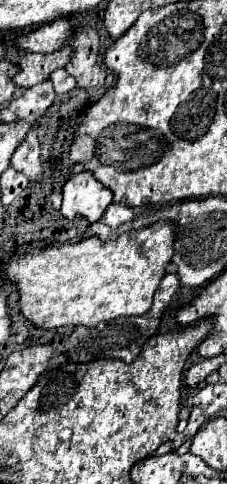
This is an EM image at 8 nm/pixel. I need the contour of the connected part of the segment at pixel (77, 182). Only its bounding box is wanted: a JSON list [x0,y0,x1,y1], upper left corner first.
[61,172,113,224]

